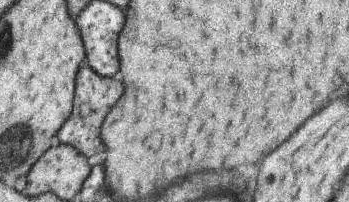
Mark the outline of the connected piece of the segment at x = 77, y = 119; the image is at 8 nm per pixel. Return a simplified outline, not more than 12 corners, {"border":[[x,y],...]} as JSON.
{"border":[[81,63],[71,115],[54,142],[101,153],[103,115],[123,93],[117,79]]}

